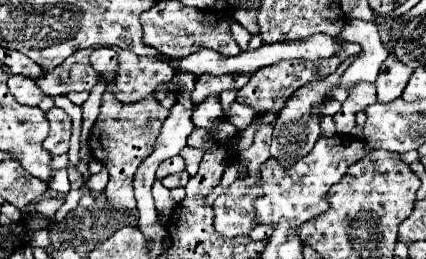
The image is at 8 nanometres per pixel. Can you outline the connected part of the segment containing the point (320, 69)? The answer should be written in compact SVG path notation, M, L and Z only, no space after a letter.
M334 55L333 57L324 59L324 64L315 64L311 61L303 61L303 59L293 59L293 61L279 61L277 65L269 65L259 69L257 73L253 73L253 77L249 79L249 83L239 89L237 93L237 101L255 109L257 113L269 113L269 111L281 111L285 107L285 101L303 85L315 81L315 79L325 79L327 75L331 75L335 69L341 64L341 60Z

